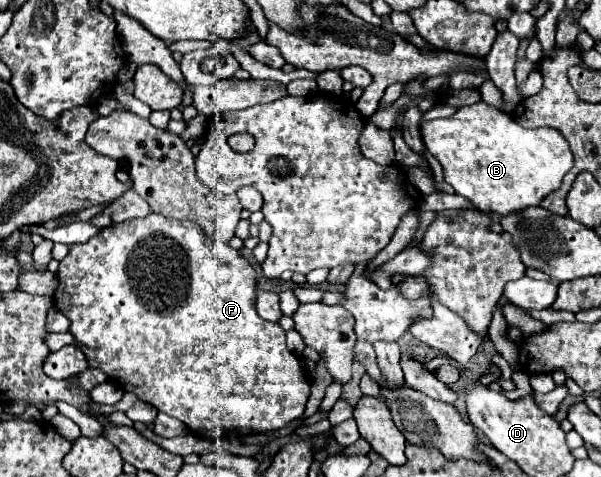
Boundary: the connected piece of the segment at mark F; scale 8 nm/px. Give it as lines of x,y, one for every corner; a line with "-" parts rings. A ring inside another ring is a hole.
151,213
141,219
131,219
125,223
117,223
107,227
97,237
91,237
83,245
71,245
67,257
59,263
57,273
59,287
53,295
55,307
71,321
69,333
75,339
75,347
81,349
87,357
89,367
95,367
107,375
109,381
119,383
125,391
135,393
141,401
153,405
157,411
167,413
189,427
189,431
207,435
207,437
243,437
243,433
265,433
277,431
299,419
305,411
307,399
311,395
311,385
303,375
301,359
293,355
285,345
285,331
279,323
269,323
257,315
255,299
257,299
257,275
247,259
239,255
239,251
231,249
227,243
211,243
197,225
189,225
189,221
169,221
159,213

